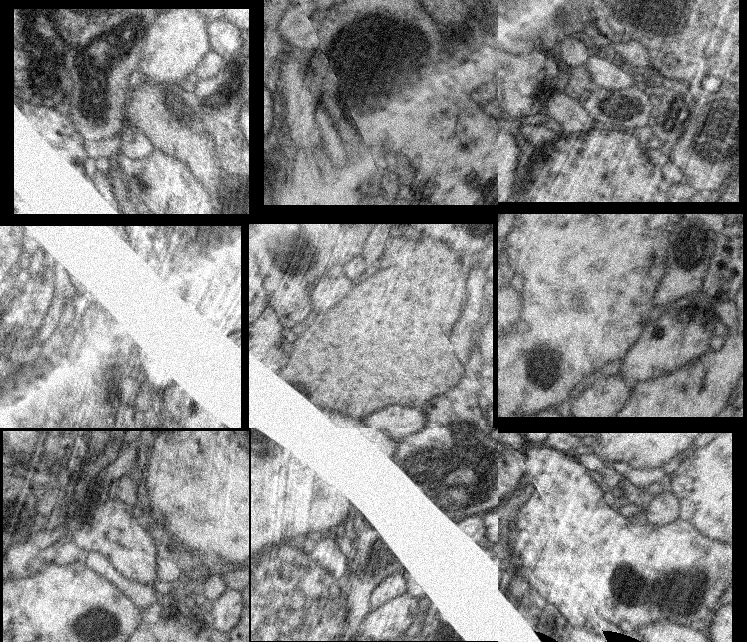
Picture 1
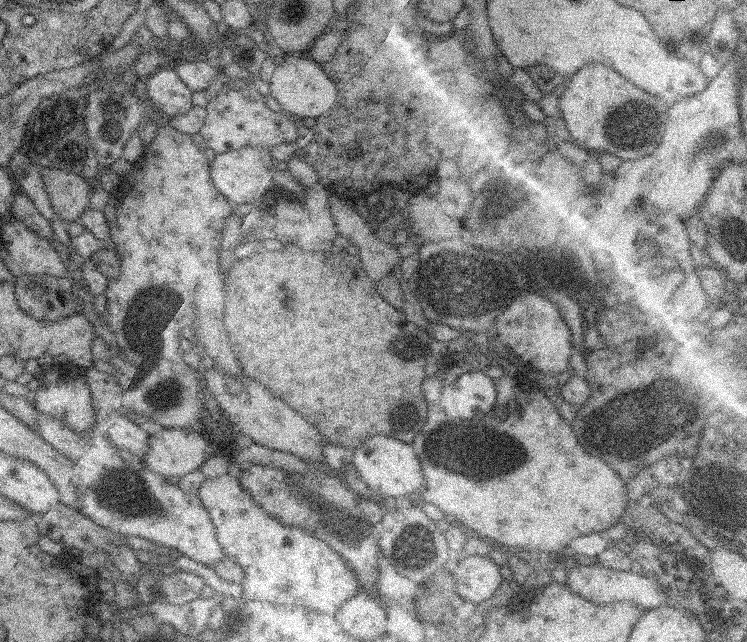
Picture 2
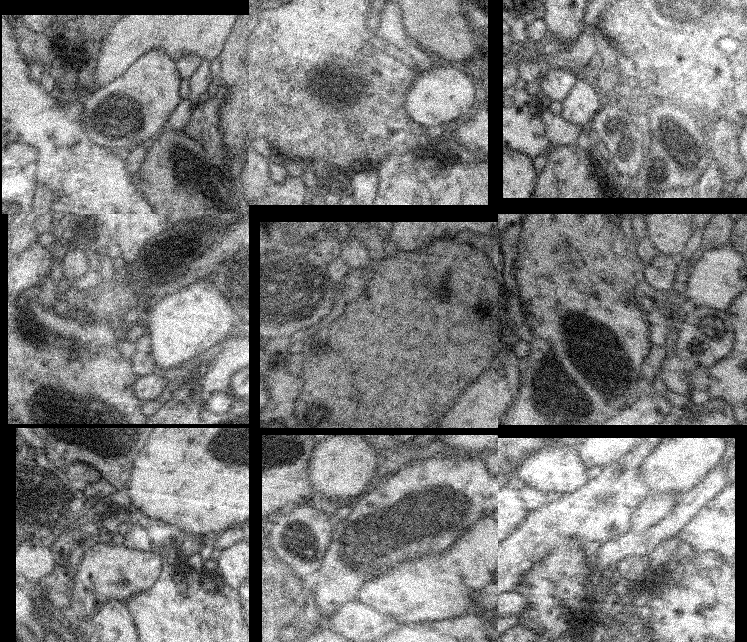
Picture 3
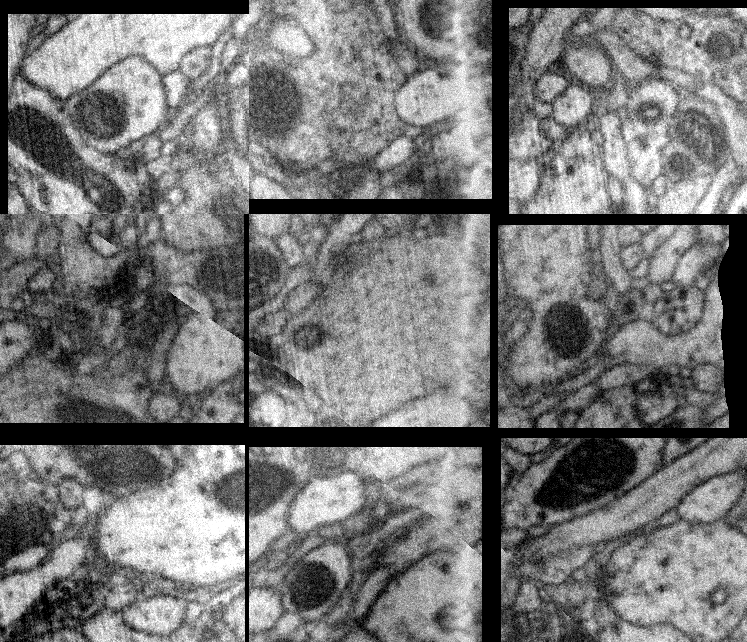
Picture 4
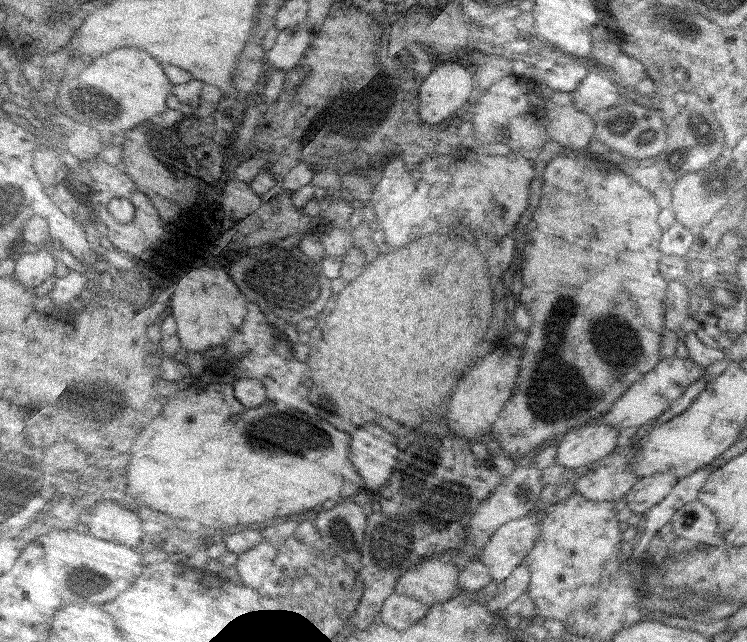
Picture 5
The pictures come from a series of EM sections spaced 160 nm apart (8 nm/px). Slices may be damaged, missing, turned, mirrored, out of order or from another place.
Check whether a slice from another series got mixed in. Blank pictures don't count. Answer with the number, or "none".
none

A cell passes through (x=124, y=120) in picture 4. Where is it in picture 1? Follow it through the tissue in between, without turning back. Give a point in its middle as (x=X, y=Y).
(x=179, y=38)

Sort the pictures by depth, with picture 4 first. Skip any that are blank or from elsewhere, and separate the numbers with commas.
4, 2, 3, 5, 1

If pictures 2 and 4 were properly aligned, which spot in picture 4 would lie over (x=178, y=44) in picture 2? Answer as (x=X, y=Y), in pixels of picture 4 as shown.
(x=567, y=54)

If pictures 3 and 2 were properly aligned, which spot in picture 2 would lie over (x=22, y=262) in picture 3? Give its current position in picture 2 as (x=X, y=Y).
(x=709, y=293)

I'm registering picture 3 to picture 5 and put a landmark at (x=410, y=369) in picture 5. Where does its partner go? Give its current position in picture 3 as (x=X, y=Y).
(x=412, y=374)

